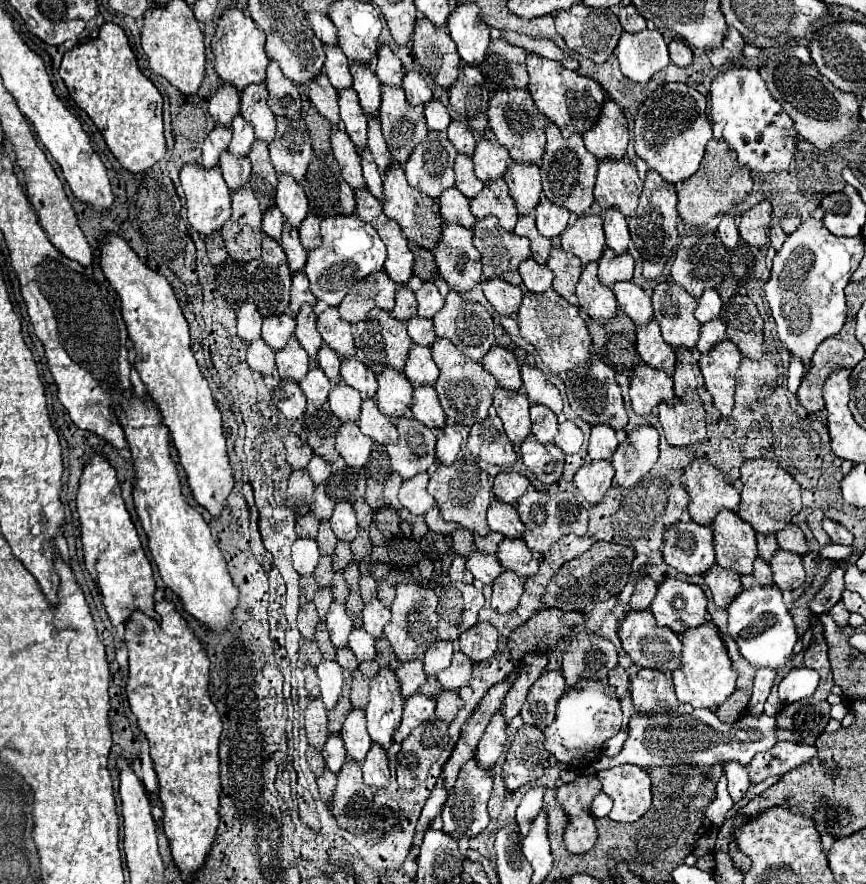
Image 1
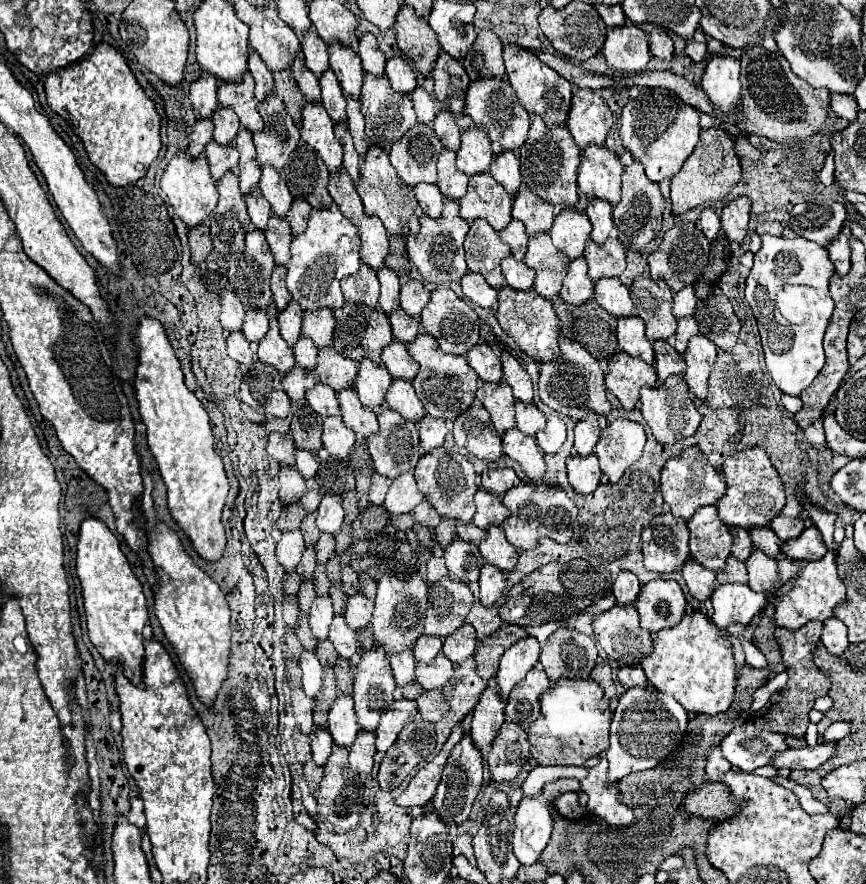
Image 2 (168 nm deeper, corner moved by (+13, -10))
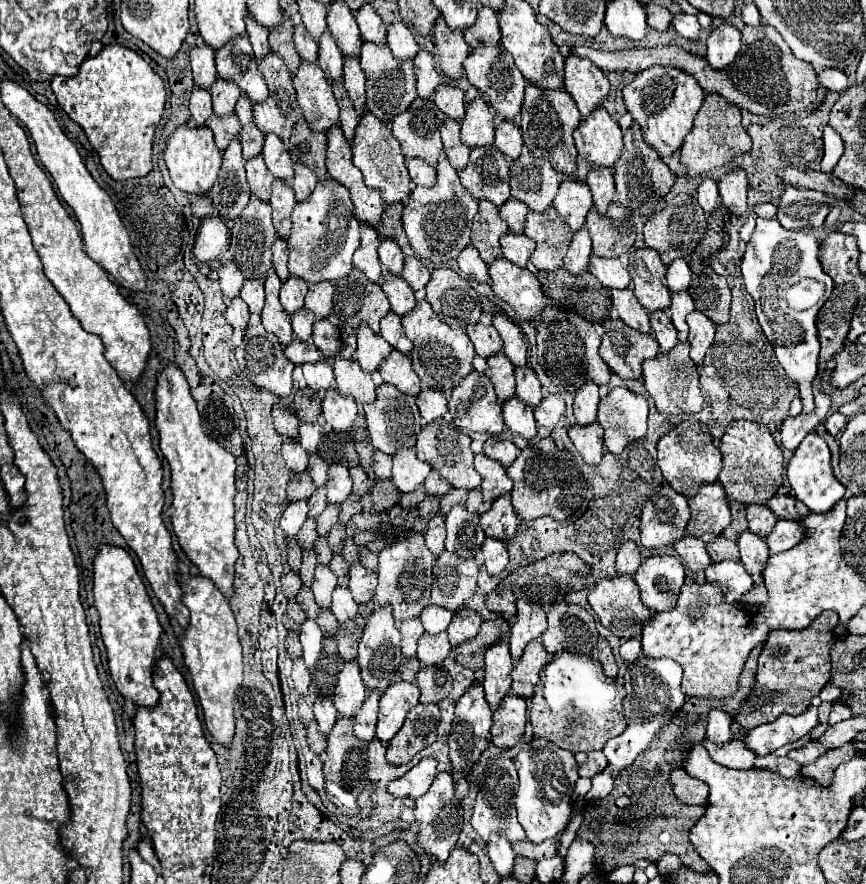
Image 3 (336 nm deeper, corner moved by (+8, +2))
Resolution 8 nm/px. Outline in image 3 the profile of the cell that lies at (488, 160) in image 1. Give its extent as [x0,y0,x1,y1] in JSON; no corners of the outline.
[461,98,495,146]

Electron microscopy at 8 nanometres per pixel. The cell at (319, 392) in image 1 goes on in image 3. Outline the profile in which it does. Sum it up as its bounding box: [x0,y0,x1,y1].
[285,340,321,366]

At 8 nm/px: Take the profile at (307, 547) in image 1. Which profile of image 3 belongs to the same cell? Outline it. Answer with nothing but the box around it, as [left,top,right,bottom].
[281,500,307,538]

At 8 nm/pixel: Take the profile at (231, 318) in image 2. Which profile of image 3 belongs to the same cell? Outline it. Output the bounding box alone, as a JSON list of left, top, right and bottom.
[217,262,245,300]

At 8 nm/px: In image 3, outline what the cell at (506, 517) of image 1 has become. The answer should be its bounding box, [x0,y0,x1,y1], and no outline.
[475,454,513,502]

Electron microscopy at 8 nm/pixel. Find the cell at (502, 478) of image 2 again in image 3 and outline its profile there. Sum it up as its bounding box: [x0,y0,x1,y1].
[485,438,521,468]

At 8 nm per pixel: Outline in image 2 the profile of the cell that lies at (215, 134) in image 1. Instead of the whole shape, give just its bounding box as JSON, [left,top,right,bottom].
[188,120,214,158]

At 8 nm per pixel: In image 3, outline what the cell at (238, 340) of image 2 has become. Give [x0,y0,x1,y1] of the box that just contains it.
[225,296,249,328]

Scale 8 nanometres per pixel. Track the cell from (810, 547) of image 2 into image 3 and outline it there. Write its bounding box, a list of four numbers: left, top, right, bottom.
[765,520,805,554]

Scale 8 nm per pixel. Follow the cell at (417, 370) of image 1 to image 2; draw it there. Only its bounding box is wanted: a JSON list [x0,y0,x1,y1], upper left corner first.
[382,340,418,382]

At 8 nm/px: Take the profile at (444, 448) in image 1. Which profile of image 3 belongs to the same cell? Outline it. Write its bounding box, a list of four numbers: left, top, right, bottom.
[417,388,447,422]

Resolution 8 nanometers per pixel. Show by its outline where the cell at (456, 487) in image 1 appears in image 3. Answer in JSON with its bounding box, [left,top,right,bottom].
[417,418,481,490]

